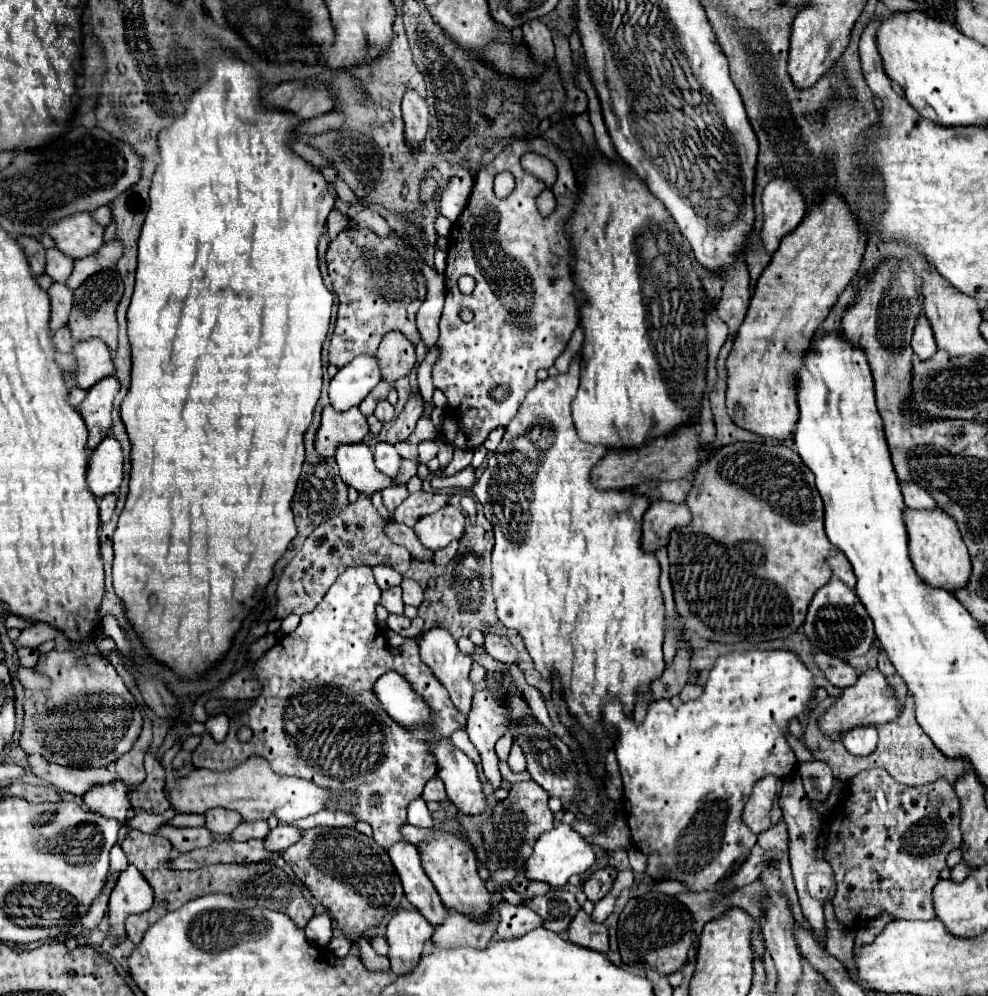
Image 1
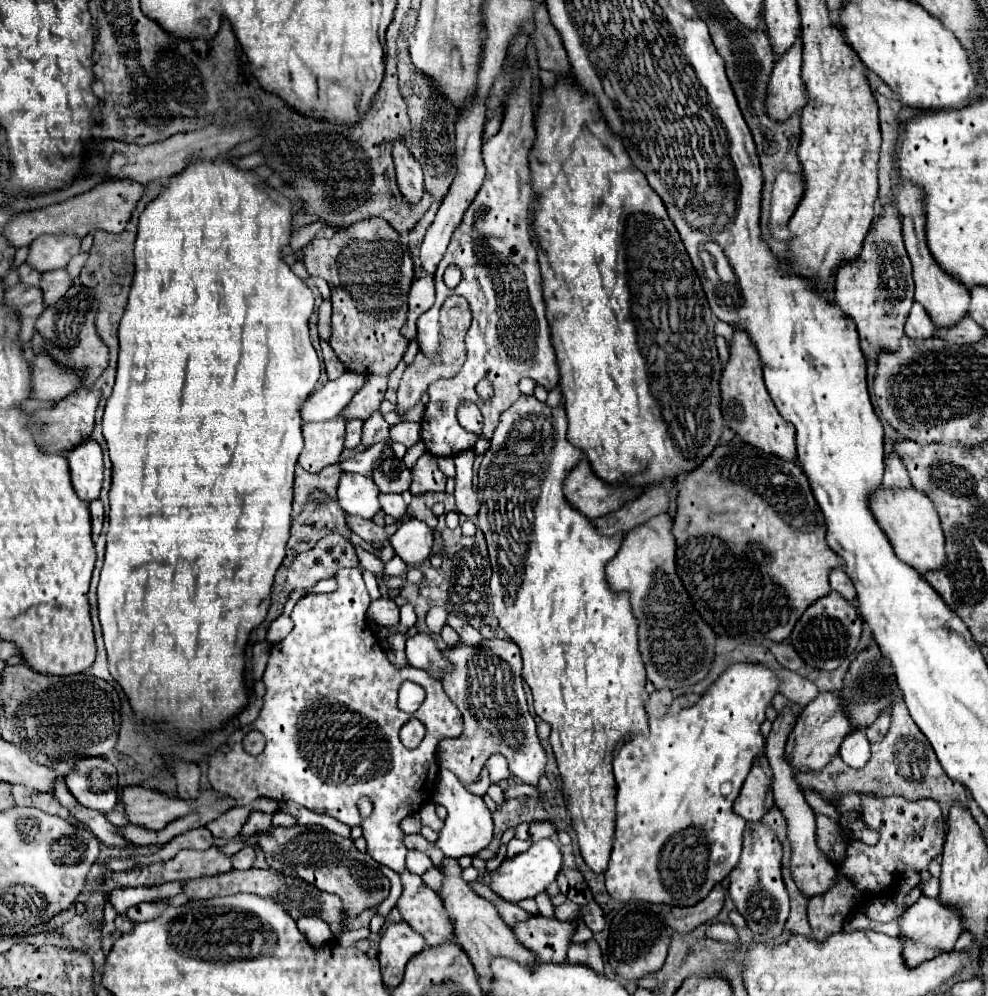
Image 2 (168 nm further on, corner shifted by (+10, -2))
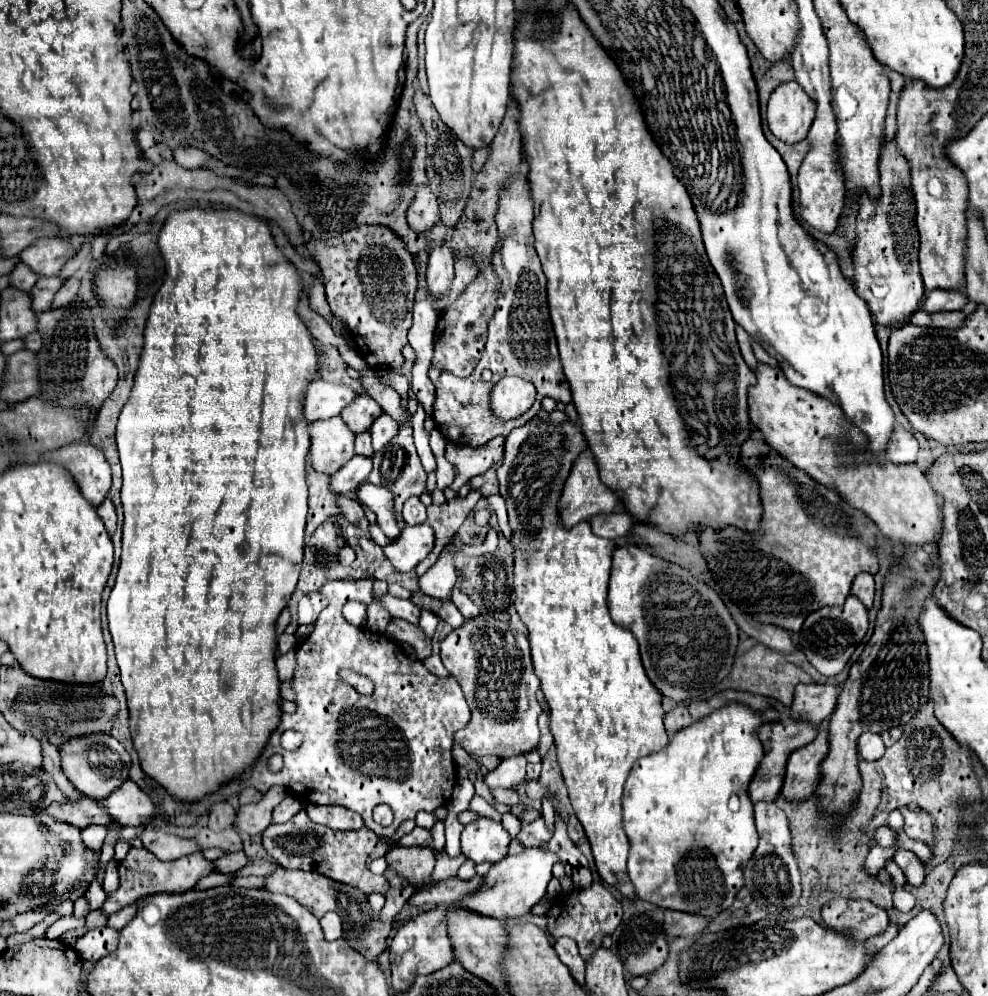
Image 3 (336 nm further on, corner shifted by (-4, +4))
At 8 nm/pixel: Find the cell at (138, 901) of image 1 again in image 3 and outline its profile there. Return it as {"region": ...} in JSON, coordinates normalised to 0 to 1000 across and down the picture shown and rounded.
{"region":[[[261,863],[261,865],[251,865],[247,871],[239,873],[235,880],[271,880],[277,869],[281,869],[279,865],[269,865],[269,863]]]}

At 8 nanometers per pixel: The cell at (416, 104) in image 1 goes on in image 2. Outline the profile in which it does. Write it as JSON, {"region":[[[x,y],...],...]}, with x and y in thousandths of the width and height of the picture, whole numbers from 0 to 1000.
{"region":[[[403,141],[399,145],[399,165],[401,165],[401,179],[403,179],[403,189],[407,197],[415,207],[423,205],[423,201],[427,201],[427,195],[429,195],[427,169],[415,155],[409,141]]]}

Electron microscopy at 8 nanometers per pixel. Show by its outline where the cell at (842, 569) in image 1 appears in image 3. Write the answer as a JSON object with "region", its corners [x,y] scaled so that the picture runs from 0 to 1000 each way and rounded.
{"region":[[[872,574],[864,580],[864,586],[862,586],[862,596],[868,598],[877,610],[883,610],[883,604],[885,604],[885,580],[883,576],[879,574]]]}

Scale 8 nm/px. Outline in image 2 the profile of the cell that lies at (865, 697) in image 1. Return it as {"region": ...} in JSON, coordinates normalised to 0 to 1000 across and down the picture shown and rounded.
{"region":[[[846,695],[828,697],[828,701],[822,703],[810,715],[810,721],[808,721],[806,729],[804,729],[802,737],[798,739],[794,761],[808,775],[826,775],[826,773],[832,773],[838,767],[838,763],[842,763],[842,759],[848,757],[848,751],[850,751],[852,743],[856,741],[856,737],[860,733],[862,733],[862,729],[860,729],[860,723],[856,721],[856,717],[852,715],[852,703],[850,703],[850,699]]]}

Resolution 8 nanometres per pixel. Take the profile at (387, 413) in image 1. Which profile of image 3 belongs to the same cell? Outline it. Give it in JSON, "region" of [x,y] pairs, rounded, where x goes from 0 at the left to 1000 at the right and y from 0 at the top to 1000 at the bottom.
{"region":[[[387,416],[374,428],[374,434],[377,434],[377,450],[385,452],[403,436],[403,426],[393,416]]]}

